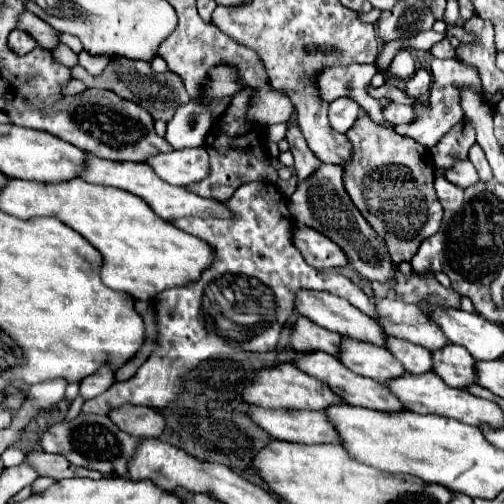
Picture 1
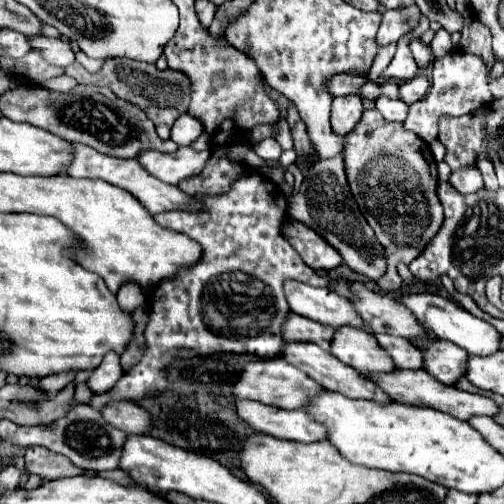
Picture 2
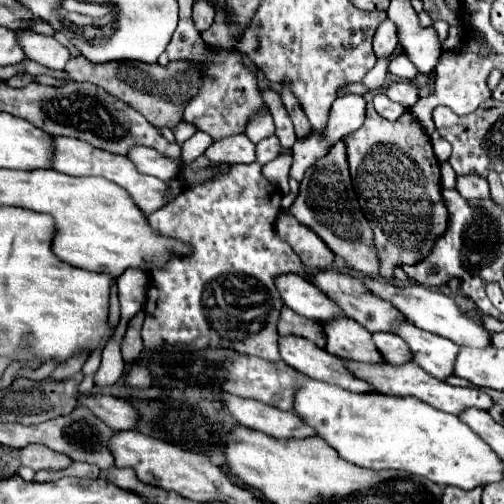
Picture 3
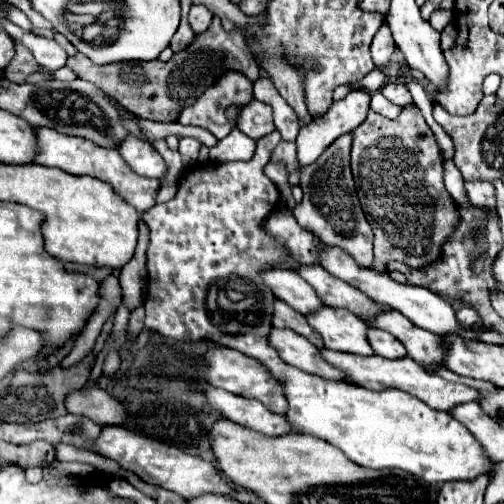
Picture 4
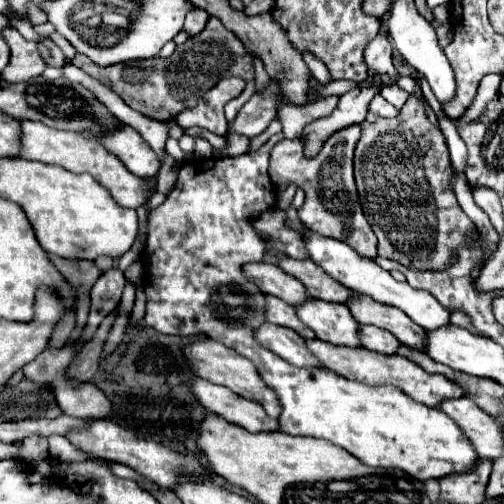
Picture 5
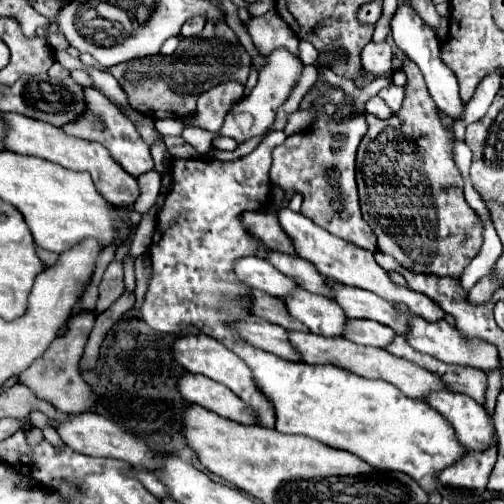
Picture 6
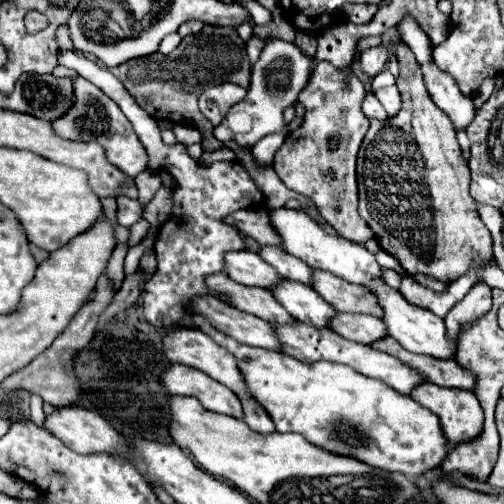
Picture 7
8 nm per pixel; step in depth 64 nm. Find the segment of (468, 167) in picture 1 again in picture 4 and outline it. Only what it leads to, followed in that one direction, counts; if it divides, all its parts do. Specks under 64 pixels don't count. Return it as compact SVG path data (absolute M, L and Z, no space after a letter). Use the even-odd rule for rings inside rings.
M474 180L474 182L464 182L466 188L466 196L472 204L482 206L482 208L492 208L496 206L496 198L494 198L494 186L490 182L482 182L482 180Z

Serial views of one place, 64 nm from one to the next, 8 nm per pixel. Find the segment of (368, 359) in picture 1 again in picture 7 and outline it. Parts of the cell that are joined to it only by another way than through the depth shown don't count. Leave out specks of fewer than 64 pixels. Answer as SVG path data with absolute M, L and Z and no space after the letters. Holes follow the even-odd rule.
M284 280L272 290L272 294L296 320L304 324L330 328L330 320L332 316L336 316L336 310L328 306L326 300L320 300L320 296L316 296L310 286L304 286L300 282Z

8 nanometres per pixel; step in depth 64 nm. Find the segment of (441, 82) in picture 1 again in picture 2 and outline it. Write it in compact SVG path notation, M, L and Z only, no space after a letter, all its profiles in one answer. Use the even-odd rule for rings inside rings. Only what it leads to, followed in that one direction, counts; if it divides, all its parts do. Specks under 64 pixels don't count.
M460 50L450 52L444 58L432 62L432 86L426 100L410 106L410 114L404 122L408 132L414 132L426 144L432 144L438 138L438 120L440 116L464 116L478 110L482 104L490 102L490 90L486 84L486 66L478 56L464 54Z

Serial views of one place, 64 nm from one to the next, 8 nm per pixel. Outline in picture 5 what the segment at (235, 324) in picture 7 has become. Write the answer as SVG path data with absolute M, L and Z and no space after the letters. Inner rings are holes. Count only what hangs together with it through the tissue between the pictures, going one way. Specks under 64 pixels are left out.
M268 322L258 328L256 340L260 340L260 344L264 348L272 350L274 354L278 354L282 360L290 362L292 366L322 368L320 360L316 360L316 356L312 356L312 352L308 352L306 340L300 338L294 330Z

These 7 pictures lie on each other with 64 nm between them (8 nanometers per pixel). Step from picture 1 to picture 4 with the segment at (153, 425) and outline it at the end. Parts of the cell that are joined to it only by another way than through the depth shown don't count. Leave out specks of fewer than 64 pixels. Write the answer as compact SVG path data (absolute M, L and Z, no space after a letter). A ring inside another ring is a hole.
M88 386L82 388L80 392L70 394L66 398L66 406L70 414L86 416L104 426L122 426L128 420L128 412L124 412L124 406L108 392L102 392L100 388Z

